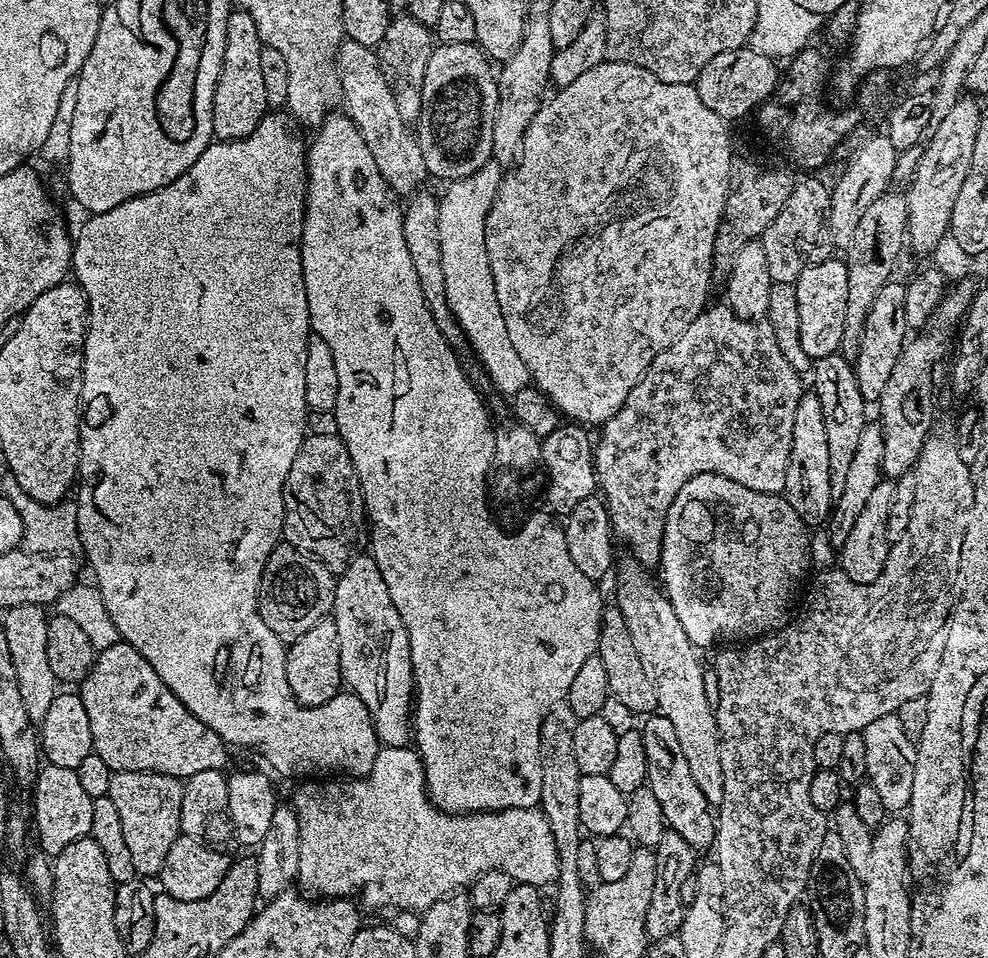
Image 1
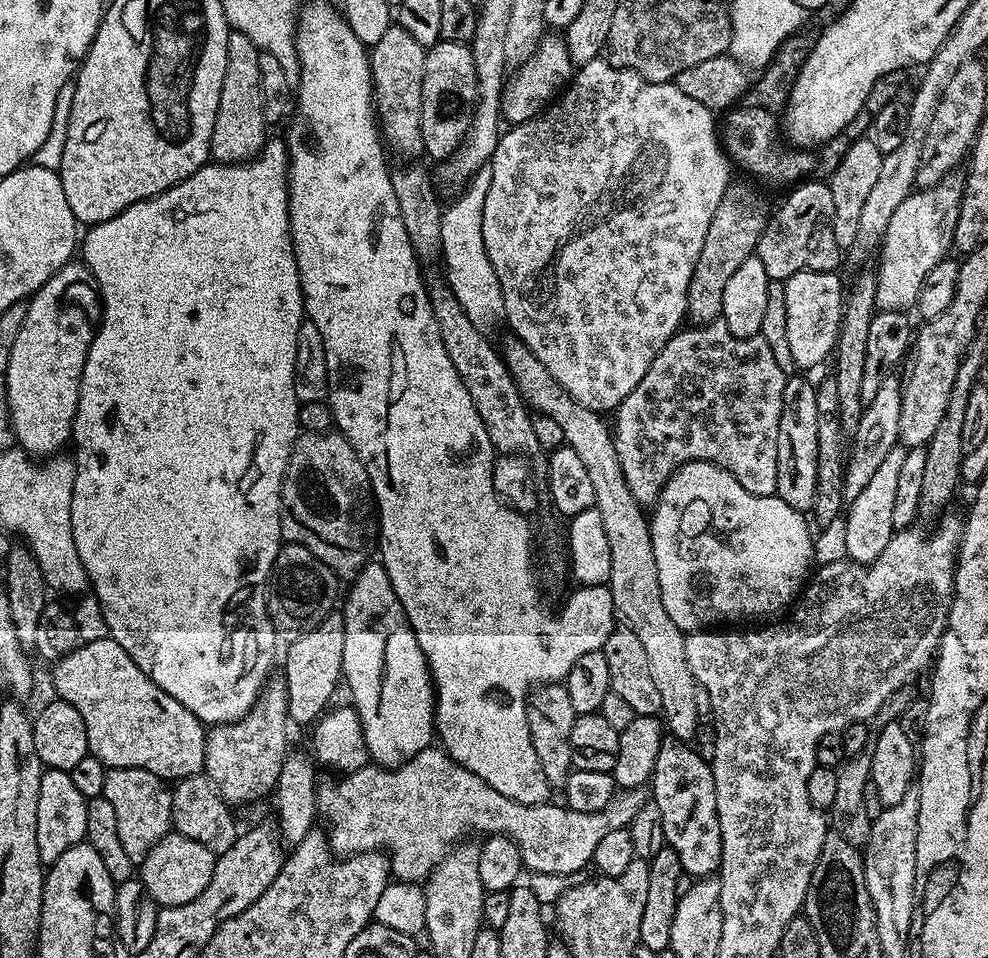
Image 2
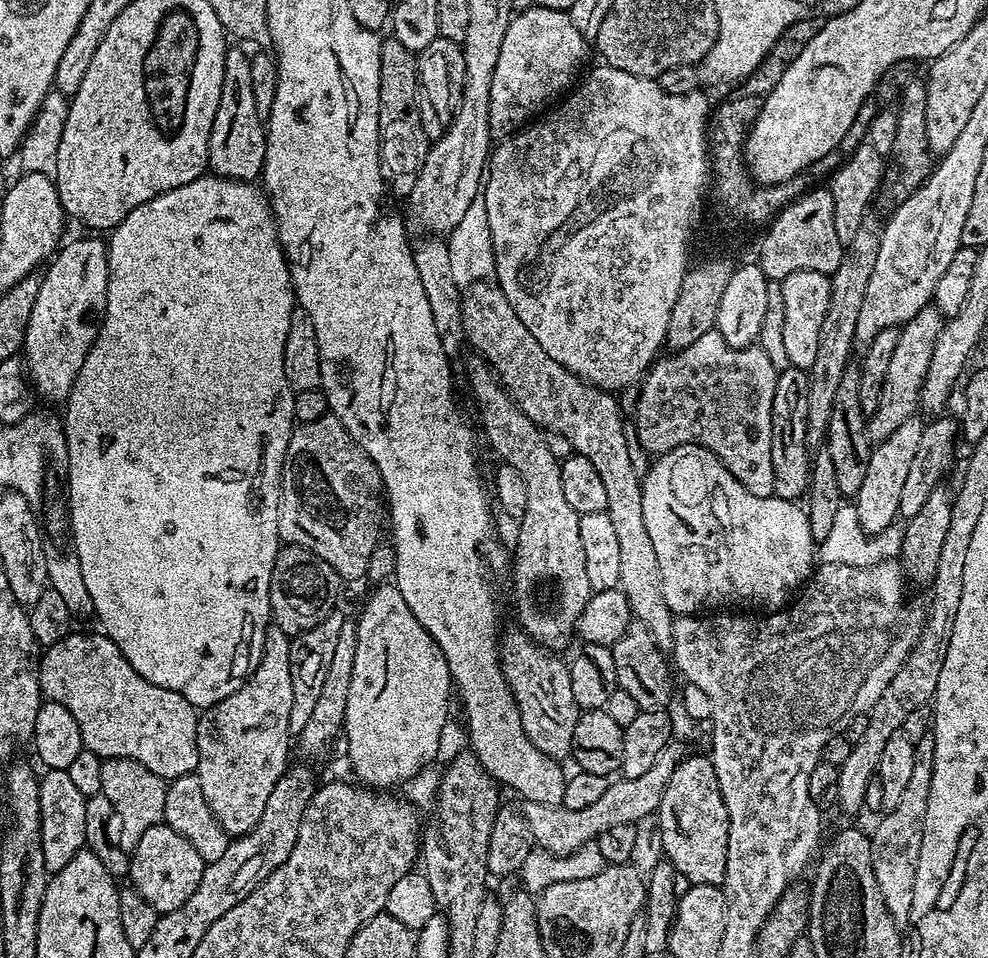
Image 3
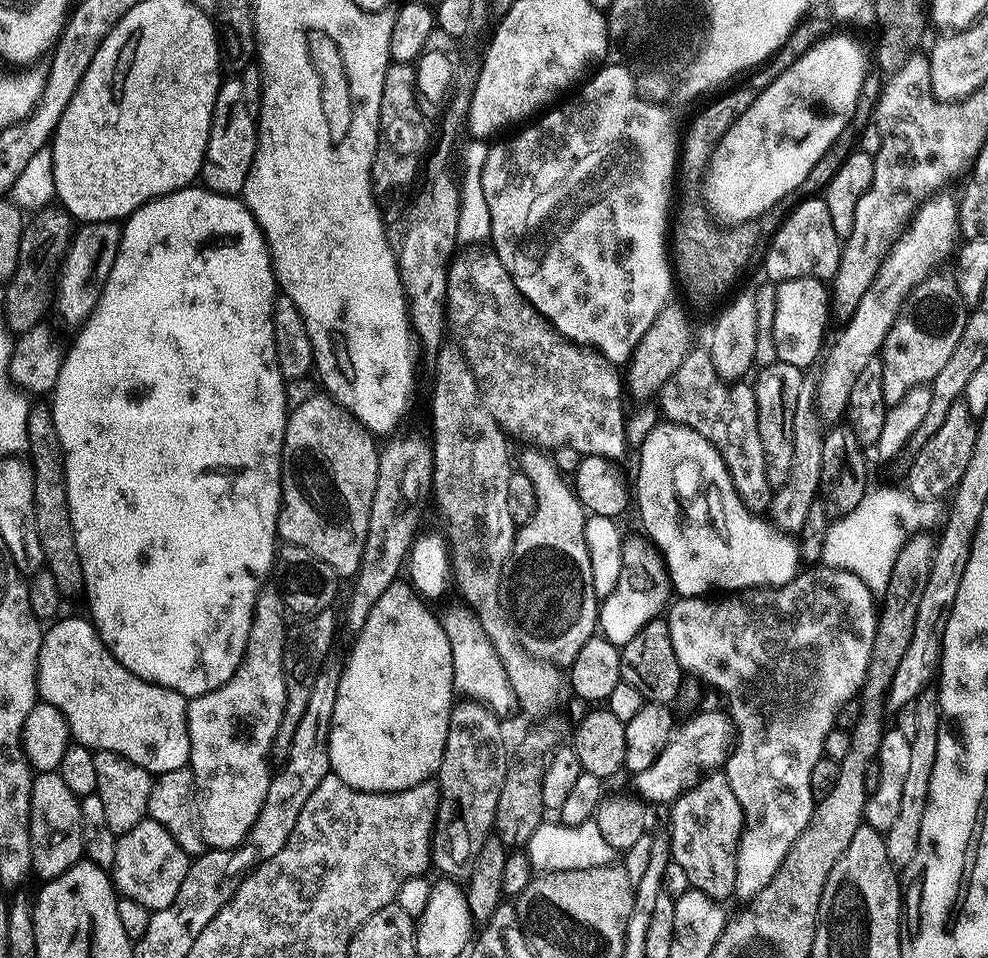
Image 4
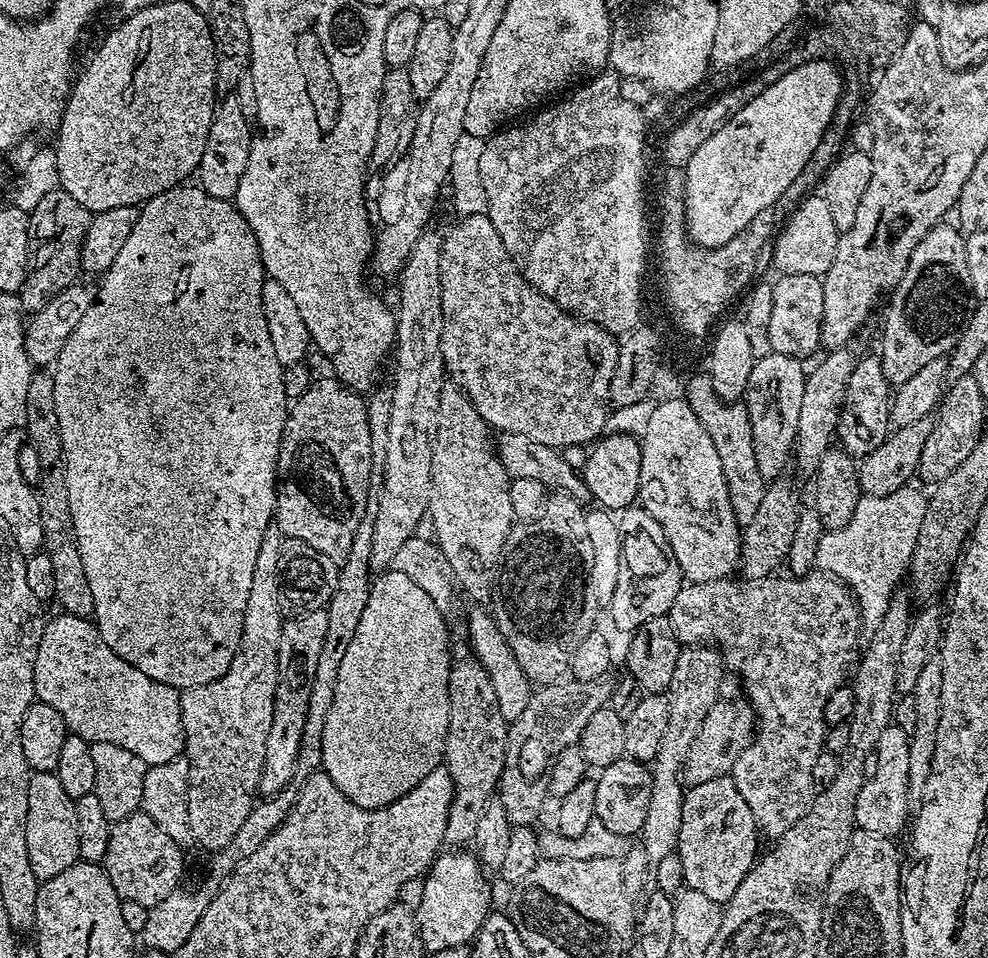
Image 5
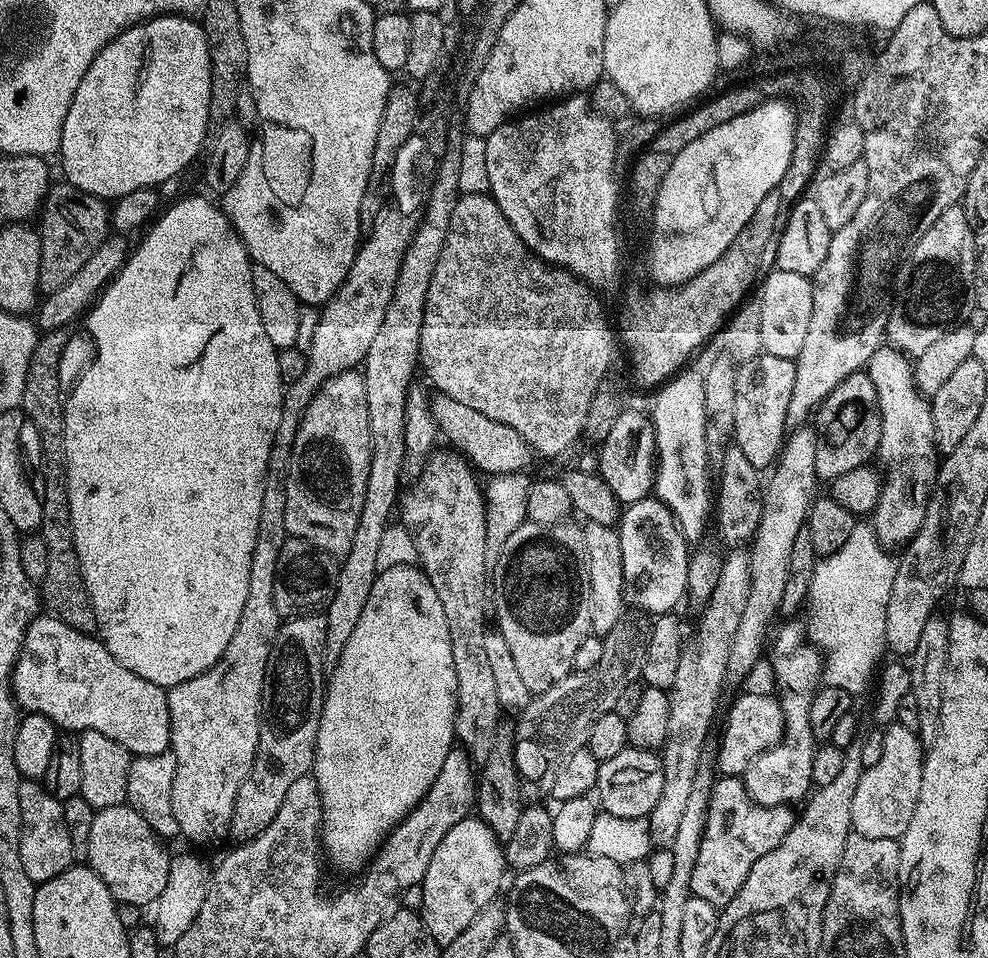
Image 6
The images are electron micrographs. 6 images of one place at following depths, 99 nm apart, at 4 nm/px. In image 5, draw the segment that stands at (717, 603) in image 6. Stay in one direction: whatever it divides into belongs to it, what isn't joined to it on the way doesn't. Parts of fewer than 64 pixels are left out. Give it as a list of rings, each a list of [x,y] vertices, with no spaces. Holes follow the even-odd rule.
[[[788,478],[773,480],[765,487],[754,522],[746,525],[742,532],[738,568],[741,573],[744,571],[745,581],[755,582],[771,577],[779,564],[781,567],[790,550],[790,542],[794,542],[794,526],[800,517],[799,500],[795,486]],[[684,646],[678,654],[678,666],[674,666],[674,682],[670,682],[668,691],[668,705],[670,706],[670,719],[666,726],[666,734],[662,738],[662,747],[652,768],[652,797],[650,798],[650,810],[646,810],[646,822],[640,827],[639,839],[646,850],[646,858],[649,865],[656,865],[666,858],[666,854],[676,852],[678,834],[682,830],[682,806],[684,802],[685,785],[682,783],[684,764],[688,761],[690,750],[698,738],[698,732],[702,730],[702,724],[706,722],[706,716],[721,699],[720,683],[724,680],[726,665],[723,656],[712,646]]]

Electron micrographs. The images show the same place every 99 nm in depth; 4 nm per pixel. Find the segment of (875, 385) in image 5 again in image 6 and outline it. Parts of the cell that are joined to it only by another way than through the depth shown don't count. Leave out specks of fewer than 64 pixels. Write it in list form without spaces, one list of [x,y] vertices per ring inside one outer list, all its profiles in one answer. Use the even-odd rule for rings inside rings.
[[[867,371],[850,374],[824,399],[819,409],[820,421],[814,424],[818,438],[816,475],[821,481],[834,482],[842,474],[869,463],[879,453],[882,438],[882,418],[878,394]]]

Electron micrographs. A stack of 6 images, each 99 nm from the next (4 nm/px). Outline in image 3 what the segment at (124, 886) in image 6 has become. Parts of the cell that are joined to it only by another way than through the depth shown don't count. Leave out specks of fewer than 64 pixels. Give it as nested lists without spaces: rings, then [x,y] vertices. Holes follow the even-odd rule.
[[[161,822],[150,826],[150,830],[146,830],[142,838],[138,838],[138,846],[131,852],[128,861],[127,879],[131,887],[142,894],[142,898],[146,898],[150,906],[154,906],[157,914],[163,914],[178,910],[184,905],[186,898],[194,894],[198,882],[202,880],[204,866],[198,850],[194,850],[194,846],[190,846],[190,842],[182,838],[182,834]]]

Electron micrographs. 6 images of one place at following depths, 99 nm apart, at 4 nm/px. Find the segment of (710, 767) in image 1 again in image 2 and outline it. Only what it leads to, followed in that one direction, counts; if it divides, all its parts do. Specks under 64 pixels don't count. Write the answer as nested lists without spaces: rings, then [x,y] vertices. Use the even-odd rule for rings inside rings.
[[[508,338],[504,348],[502,346],[502,357],[504,365],[508,367],[508,373],[512,381],[518,386],[520,396],[533,413],[540,413],[554,418],[555,422],[562,428],[564,444],[582,458],[586,465],[586,471],[590,474],[590,482],[594,482],[594,494],[596,495],[596,509],[602,514],[602,526],[606,526],[606,542],[610,542],[610,578],[606,585],[607,591],[612,593],[612,601],[616,607],[617,617],[628,627],[638,634],[642,646],[646,649],[646,658],[650,661],[650,674],[654,678],[654,687],[658,690],[658,698],[662,698],[663,723],[667,731],[676,739],[685,742],[695,741],[696,727],[700,724],[700,704],[696,701],[698,696],[698,685],[696,679],[690,674],[690,666],[686,666],[686,642],[685,633],[674,626],[670,614],[666,614],[666,606],[662,606],[662,590],[658,586],[658,566],[654,562],[654,546],[652,545],[652,529],[649,517],[645,514],[642,506],[637,503],[634,494],[630,494],[630,486],[626,486],[626,478],[622,474],[622,466],[618,466],[618,454],[614,450],[612,441],[612,428],[601,413],[582,406],[534,358],[534,354],[521,340]]]

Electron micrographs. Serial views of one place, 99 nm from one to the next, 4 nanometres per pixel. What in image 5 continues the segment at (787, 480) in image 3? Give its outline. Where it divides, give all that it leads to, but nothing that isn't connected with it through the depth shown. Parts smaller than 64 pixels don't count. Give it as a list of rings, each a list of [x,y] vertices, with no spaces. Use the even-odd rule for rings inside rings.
[[[772,351],[769,356],[757,359],[750,370],[750,382],[746,382],[742,403],[754,434],[754,458],[765,482],[781,479],[794,460],[798,414],[802,410],[806,379],[806,368],[800,364],[803,363],[797,357]]]

